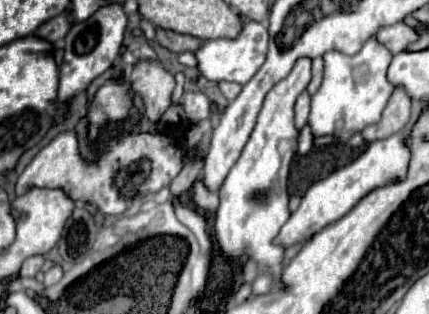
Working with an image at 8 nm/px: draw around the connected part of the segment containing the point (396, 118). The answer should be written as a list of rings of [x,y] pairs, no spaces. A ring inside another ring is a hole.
[[[394,88],[388,106],[382,112],[382,120],[378,124],[366,126],[362,130],[362,136],[366,142],[374,142],[374,140],[382,140],[382,138],[390,138],[392,134],[400,132],[406,128],[410,120],[410,96],[406,94],[404,88]]]

